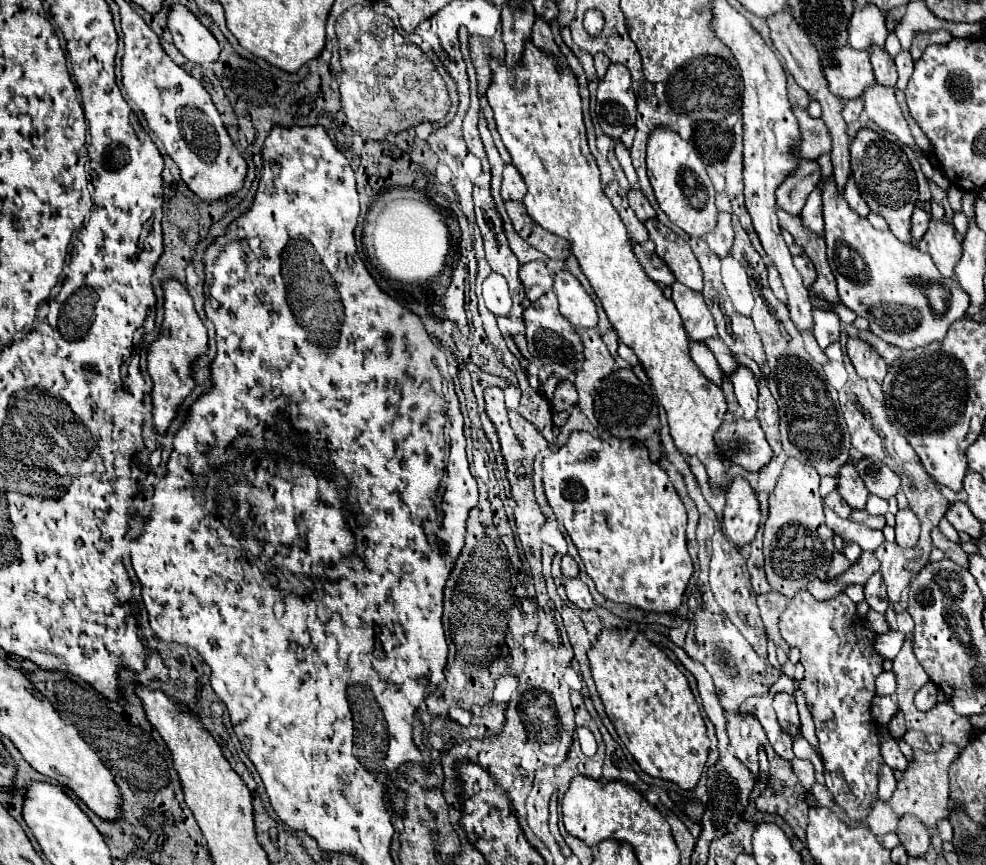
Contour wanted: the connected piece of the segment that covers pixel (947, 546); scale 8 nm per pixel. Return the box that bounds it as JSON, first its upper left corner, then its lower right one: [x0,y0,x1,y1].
[932,528,966,568]

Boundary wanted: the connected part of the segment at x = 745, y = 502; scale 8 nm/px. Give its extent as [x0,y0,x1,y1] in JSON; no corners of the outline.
[724,478,760,546]

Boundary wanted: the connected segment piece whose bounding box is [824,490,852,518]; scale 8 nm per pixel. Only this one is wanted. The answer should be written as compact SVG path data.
M836 490L830 492L830 494L824 498L824 504L826 504L828 508L832 508L840 518L848 518L850 512L852 512L852 508L842 500L842 496L840 496Z

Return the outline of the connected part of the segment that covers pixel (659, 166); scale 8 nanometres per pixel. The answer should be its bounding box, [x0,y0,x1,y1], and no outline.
[646,128,718,238]

